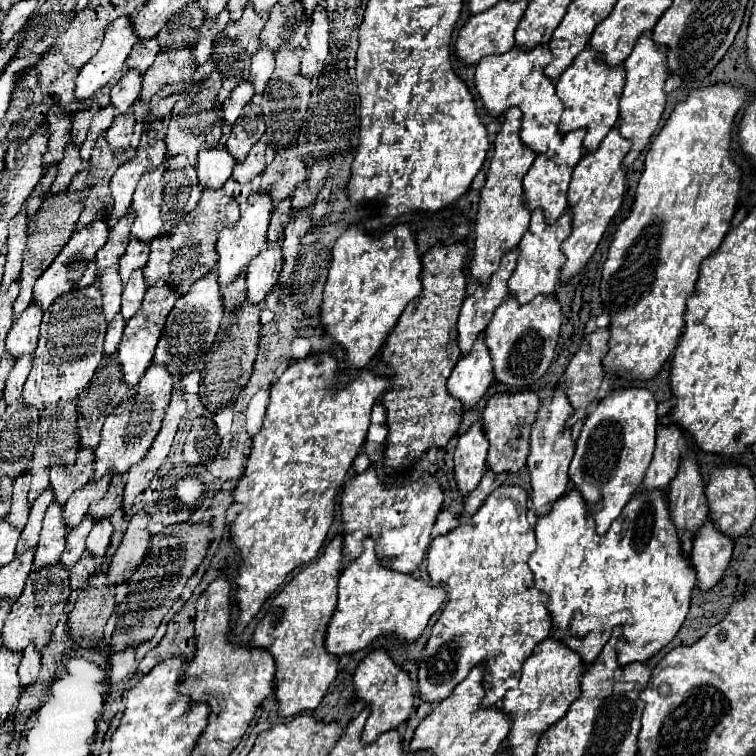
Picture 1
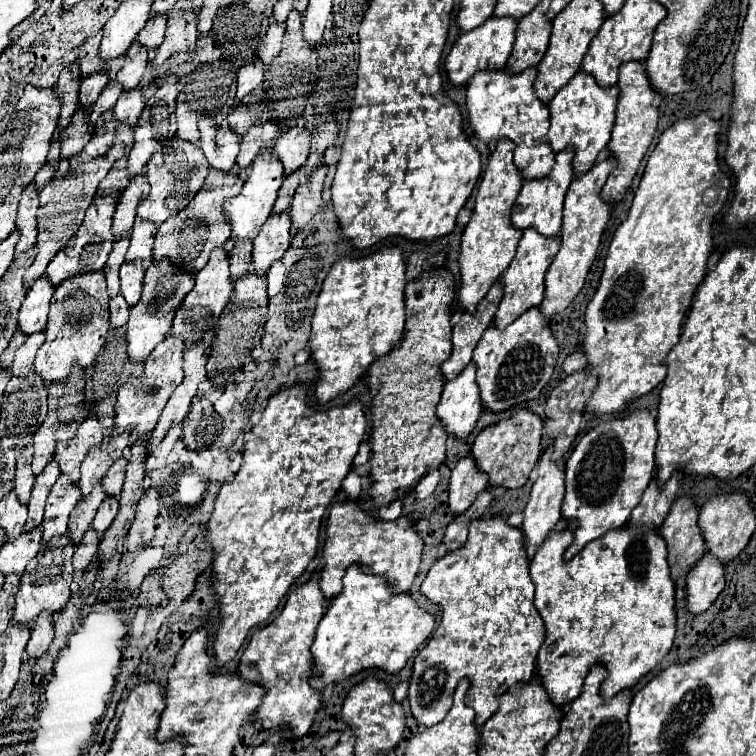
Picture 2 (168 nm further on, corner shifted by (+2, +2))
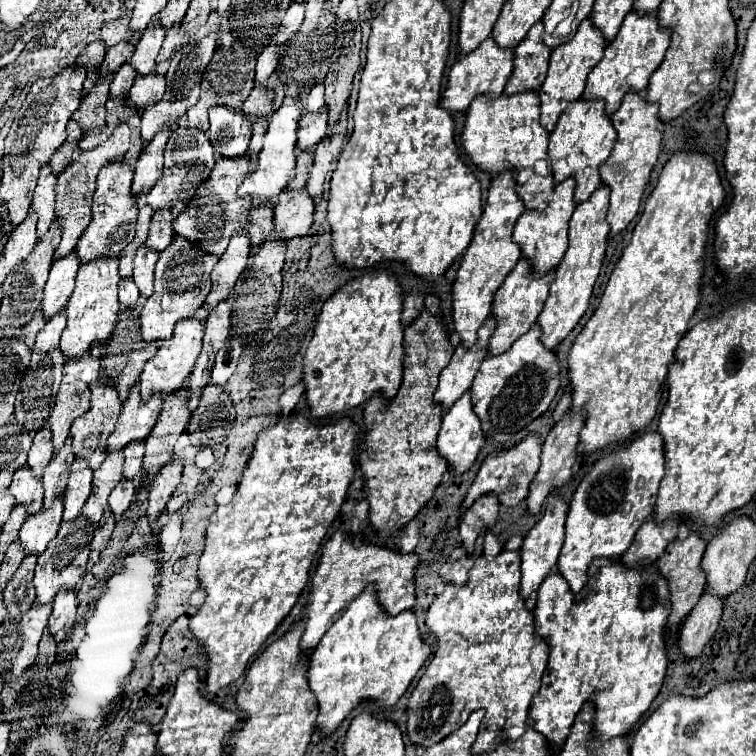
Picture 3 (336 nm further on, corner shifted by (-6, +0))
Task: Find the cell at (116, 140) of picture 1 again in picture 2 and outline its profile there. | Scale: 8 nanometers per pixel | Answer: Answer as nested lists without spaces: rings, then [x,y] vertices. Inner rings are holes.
[[[129,90],[127,94],[121,94],[117,104],[115,104],[115,120],[119,122],[127,122],[129,126],[135,126],[139,116],[141,116],[141,110],[145,108],[145,100],[143,100],[143,92],[141,90]]]

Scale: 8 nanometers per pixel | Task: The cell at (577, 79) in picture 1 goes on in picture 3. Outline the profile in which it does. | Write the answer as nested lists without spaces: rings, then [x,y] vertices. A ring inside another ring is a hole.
[[[575,100],[569,104],[565,114],[559,118],[557,128],[549,136],[549,160],[555,184],[575,178],[575,204],[591,198],[591,194],[601,186],[599,166],[609,158],[617,134],[613,130],[611,118],[605,114],[603,100]]]

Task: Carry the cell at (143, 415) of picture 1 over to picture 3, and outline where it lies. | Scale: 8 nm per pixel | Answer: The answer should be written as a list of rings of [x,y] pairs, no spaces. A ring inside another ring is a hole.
[[[189,316],[189,318],[179,320],[175,324],[173,336],[169,340],[161,342],[157,354],[143,368],[143,374],[141,374],[141,380],[139,380],[143,400],[151,398],[155,394],[155,390],[159,390],[163,396],[167,396],[167,394],[175,392],[183,384],[185,378],[189,378],[189,374],[191,374],[191,370],[195,366],[195,360],[197,360],[197,356],[201,352],[203,332],[205,332],[205,326],[197,316]]]

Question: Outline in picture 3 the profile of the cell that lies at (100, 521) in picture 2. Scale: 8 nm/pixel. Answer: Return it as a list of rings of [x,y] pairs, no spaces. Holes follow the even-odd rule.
[[[121,478],[119,486],[115,486],[111,496],[109,496],[109,508],[113,510],[115,516],[121,516],[129,508],[129,504],[133,500],[133,494],[135,494],[135,482],[127,480],[127,478]]]

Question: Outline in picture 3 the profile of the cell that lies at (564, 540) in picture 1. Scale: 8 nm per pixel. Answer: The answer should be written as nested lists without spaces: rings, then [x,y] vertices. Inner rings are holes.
[[[595,564],[595,568],[591,568],[591,584],[583,588],[581,594],[569,592],[569,584],[559,574],[543,580],[535,606],[535,634],[547,642],[549,662],[541,688],[531,700],[529,718],[533,720],[533,728],[545,736],[551,750],[559,750],[565,744],[575,716],[587,702],[591,702],[595,710],[595,740],[607,742],[613,736],[627,736],[633,730],[657,698],[665,678],[665,624],[669,610],[667,582],[659,576],[655,564],[643,568],[643,572],[627,572],[623,564]]]

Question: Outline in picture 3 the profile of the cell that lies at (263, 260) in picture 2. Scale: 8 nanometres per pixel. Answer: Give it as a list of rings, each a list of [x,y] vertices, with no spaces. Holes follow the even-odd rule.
[[[305,188],[295,194],[281,192],[275,204],[275,232],[283,238],[287,234],[307,234],[313,224],[313,212],[315,202]]]

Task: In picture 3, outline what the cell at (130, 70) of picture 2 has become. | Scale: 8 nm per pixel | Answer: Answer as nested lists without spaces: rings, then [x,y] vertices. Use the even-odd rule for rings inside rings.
[[[155,16],[151,20],[151,24],[145,28],[145,32],[131,56],[131,66],[137,70],[139,76],[151,74],[155,70],[155,58],[161,50],[163,38],[165,38],[165,30],[163,30],[159,18]]]

